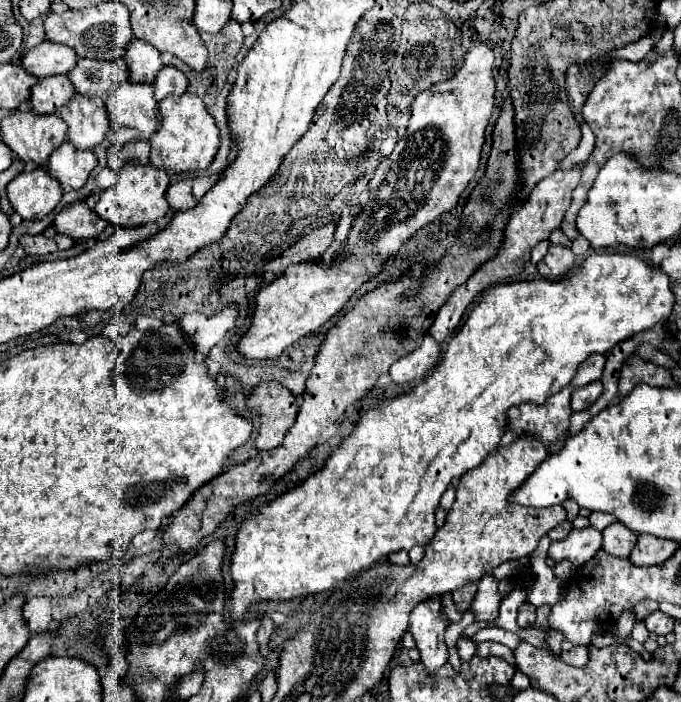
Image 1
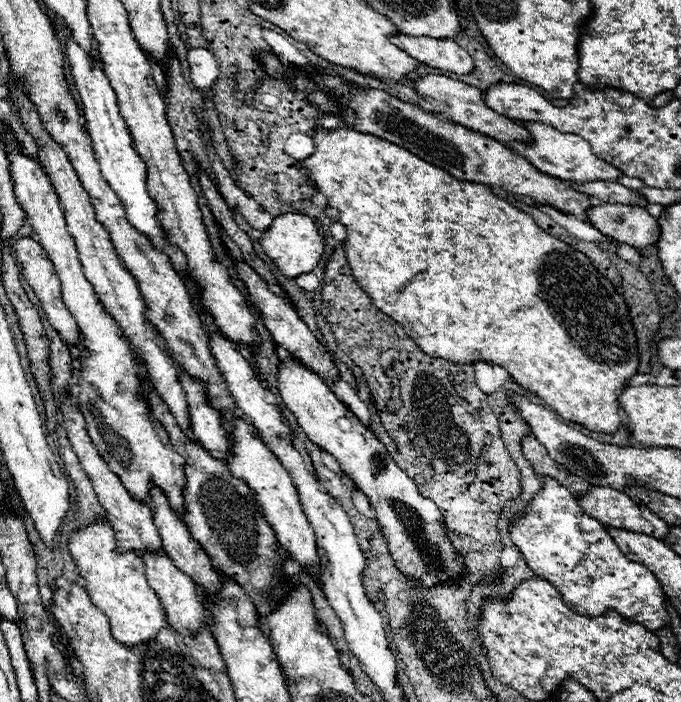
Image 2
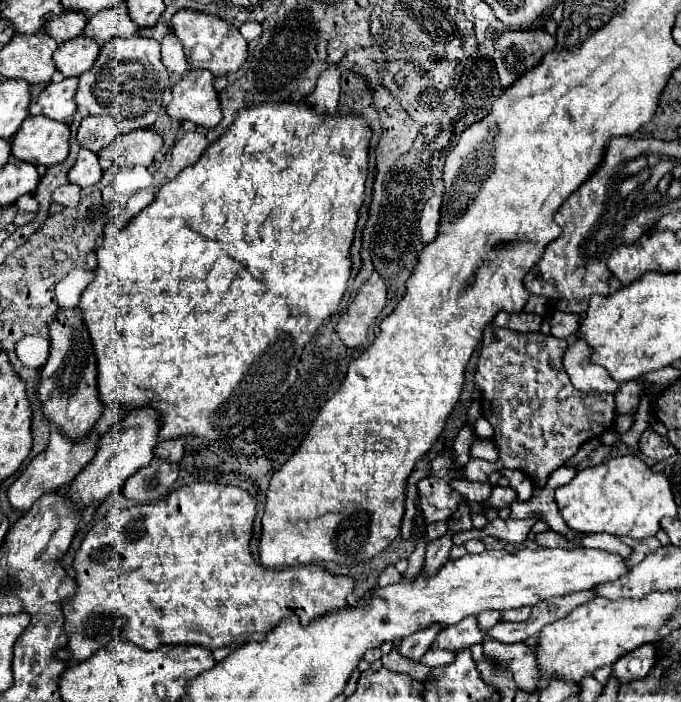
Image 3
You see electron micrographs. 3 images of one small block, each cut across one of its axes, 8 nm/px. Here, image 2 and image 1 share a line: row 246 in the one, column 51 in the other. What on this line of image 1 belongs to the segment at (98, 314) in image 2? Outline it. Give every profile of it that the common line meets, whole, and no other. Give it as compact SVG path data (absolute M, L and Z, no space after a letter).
M44 40L26 52L26 56L22 58L22 68L36 78L46 78L56 74L68 74L76 66L76 60L76 52L68 46Z

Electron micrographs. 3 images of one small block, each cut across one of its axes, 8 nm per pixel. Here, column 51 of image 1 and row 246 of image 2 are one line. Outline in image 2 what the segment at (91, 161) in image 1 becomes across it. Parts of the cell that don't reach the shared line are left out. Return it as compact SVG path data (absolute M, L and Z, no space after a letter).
M68 36L66 40L66 58L74 76L74 84L76 90L80 94L80 102L82 102L82 112L86 118L86 130L92 138L92 146L96 152L96 160L100 164L102 176L104 180L110 184L110 188L114 188L114 192L118 192L118 198L122 200L128 220L140 230L146 232L146 236L150 236L150 240L154 240L154 246L162 252L166 252L170 256L170 262L174 264L174 270L184 278L190 280L186 274L186 262L184 262L184 254L174 248L170 242L166 242L164 232L160 222L156 220L156 204L154 200L148 196L146 192L146 166L140 160L140 156L136 154L134 146L132 146L132 138L128 132L128 126L124 124L120 112L118 112L118 104L116 104L116 96L112 92L112 86L102 70L102 66L92 68L92 62L88 58L88 54L76 44L72 42L72 38Z

